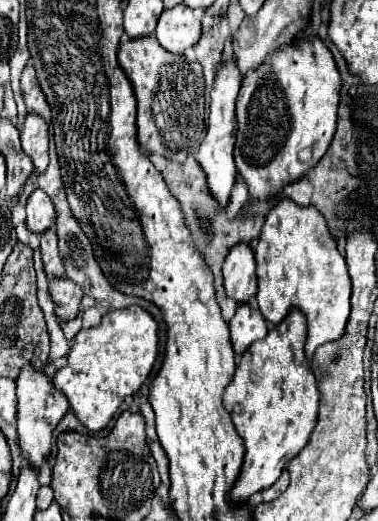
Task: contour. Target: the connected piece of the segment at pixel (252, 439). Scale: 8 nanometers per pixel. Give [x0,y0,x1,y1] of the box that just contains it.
[223,309,319,505]

